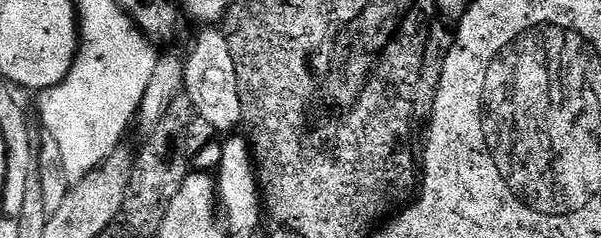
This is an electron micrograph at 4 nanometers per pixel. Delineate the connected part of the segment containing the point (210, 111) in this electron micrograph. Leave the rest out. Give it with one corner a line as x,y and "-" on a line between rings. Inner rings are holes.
202,28
199,31
198,39
194,42
194,51
191,52
190,59
187,57
184,62
184,92
192,100
195,113
200,118
207,120
208,124
212,124
217,133
230,134
241,125
243,108
240,104
239,84
234,61
230,53
226,51
228,40
218,28

